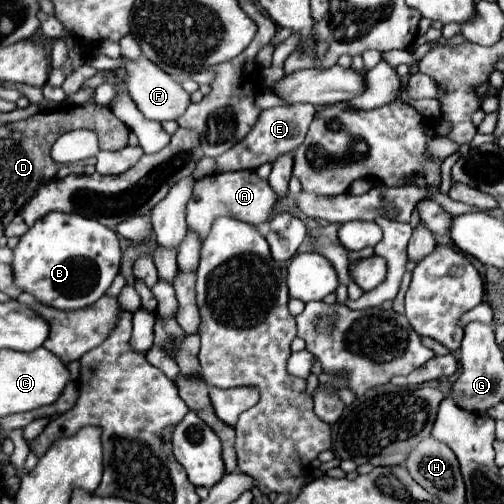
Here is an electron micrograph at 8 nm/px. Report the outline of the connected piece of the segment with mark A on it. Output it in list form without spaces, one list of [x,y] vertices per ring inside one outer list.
[[[223,172],[205,176],[195,182],[193,196],[187,202],[187,228],[193,230],[203,242],[213,220],[225,214],[231,214],[233,218],[249,222],[253,226],[259,226],[271,218],[277,200],[279,196],[273,192],[273,188],[265,180],[261,180],[255,172]]]

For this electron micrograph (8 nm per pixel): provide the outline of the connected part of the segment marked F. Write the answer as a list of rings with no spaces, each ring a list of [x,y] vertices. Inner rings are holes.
[[[141,56],[139,60],[127,60],[125,68],[129,74],[125,84],[129,86],[131,98],[149,120],[165,122],[165,120],[179,120],[179,116],[183,116],[183,112],[191,104],[191,96],[189,96],[189,92],[183,90],[183,86],[179,82],[175,82],[171,76],[167,76],[161,68],[155,68],[155,64],[151,64],[145,56]]]

